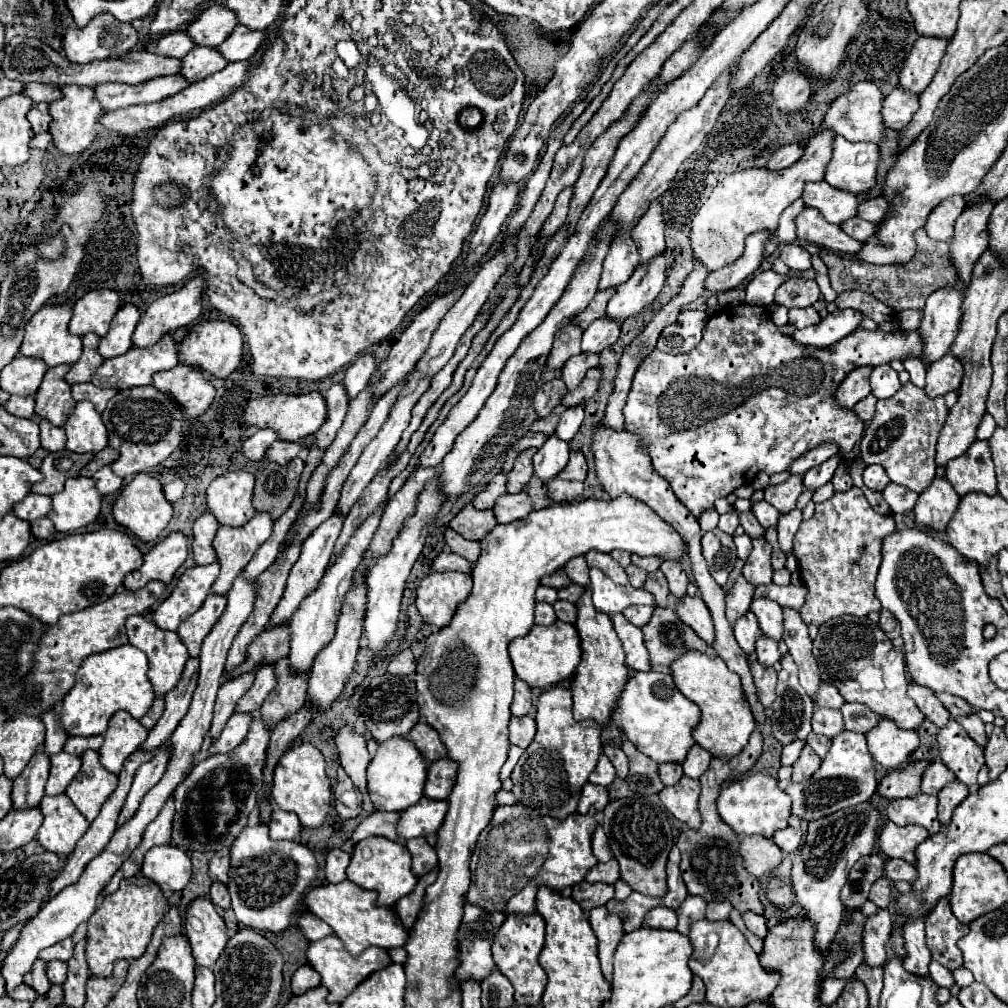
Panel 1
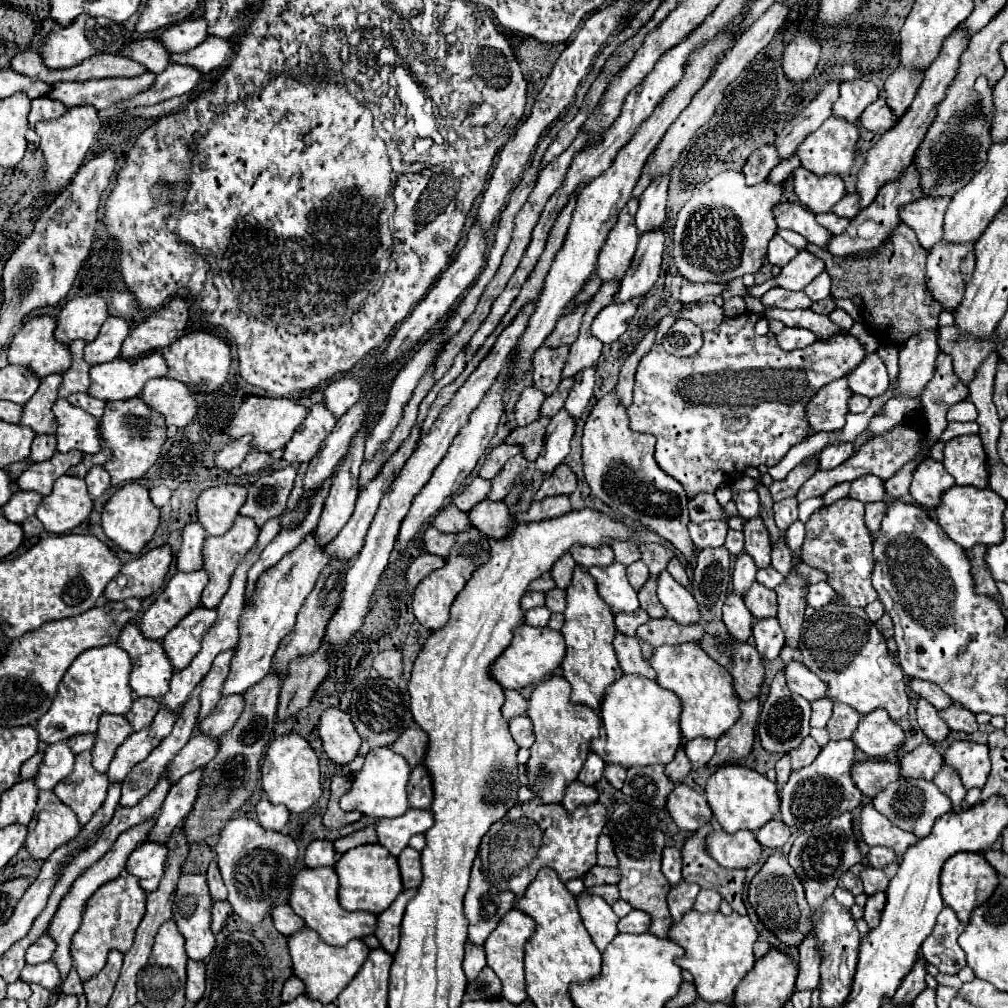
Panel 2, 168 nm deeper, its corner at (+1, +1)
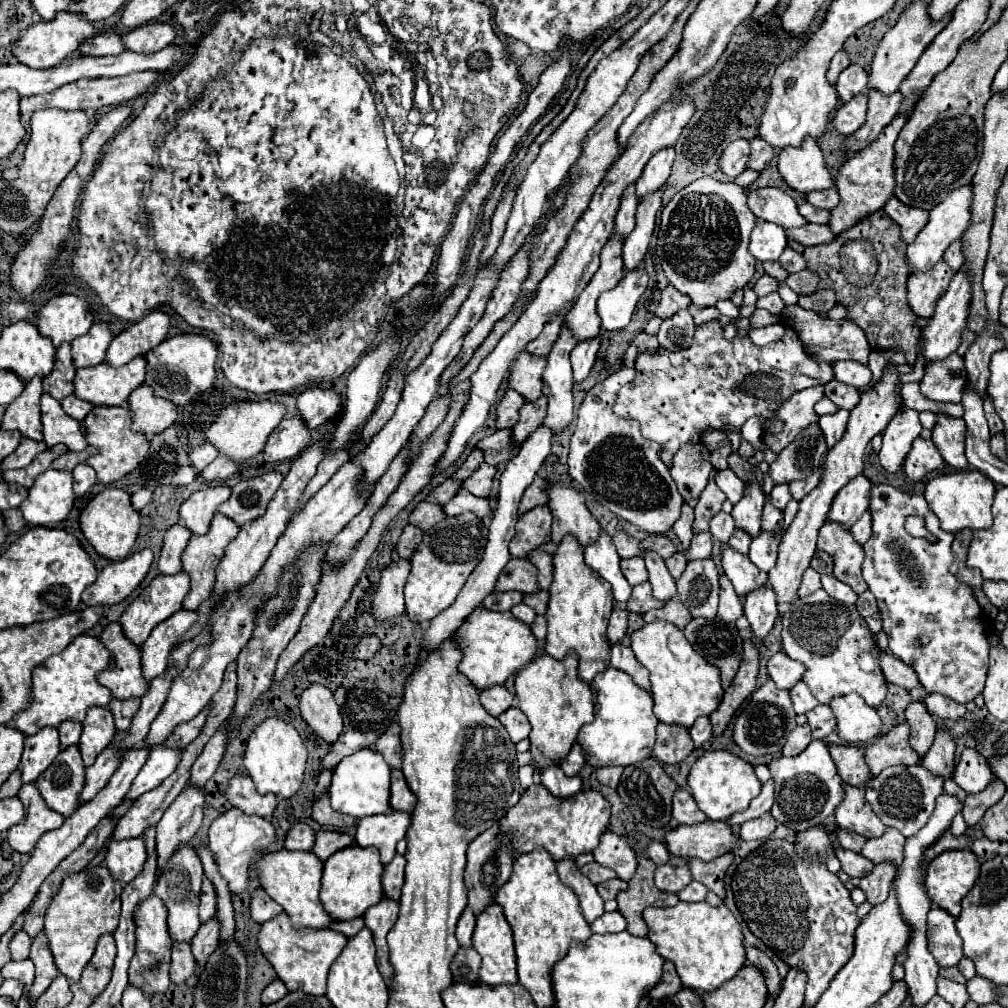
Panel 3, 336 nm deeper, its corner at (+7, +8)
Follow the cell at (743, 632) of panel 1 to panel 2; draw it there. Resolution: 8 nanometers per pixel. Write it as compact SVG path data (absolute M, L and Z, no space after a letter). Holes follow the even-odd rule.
M731 592L725 600L725 606L723 606L723 622L729 630L729 634L741 642L747 642L747 638L751 636L753 620L755 618L747 610L747 606L743 604L743 598L739 594Z

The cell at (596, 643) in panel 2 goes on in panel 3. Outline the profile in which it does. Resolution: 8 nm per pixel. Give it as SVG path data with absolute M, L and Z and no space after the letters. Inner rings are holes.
M565 537L555 555L555 575L549 587L551 601L547 605L547 639L545 651L555 659L565 659L569 651L579 657L577 677L585 683L593 681L599 671L609 667L609 641L607 641L607 617L613 609L613 591L607 581L603 581L593 569L583 563L583 549L575 537Z

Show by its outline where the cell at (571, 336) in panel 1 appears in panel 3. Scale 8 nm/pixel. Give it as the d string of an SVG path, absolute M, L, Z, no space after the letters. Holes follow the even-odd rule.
M521 351L517 361L511 367L509 387L519 391L525 401L535 401L543 395L543 369L547 367L547 357L535 357L527 351Z

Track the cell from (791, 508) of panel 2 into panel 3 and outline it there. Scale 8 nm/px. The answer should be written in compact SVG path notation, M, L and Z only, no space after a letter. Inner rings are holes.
M775 485L773 487L773 491L771 491L771 495L769 495L769 501L771 501L771 505L775 505L777 509L785 509L785 505L791 501L791 493L789 493L789 487L787 485Z

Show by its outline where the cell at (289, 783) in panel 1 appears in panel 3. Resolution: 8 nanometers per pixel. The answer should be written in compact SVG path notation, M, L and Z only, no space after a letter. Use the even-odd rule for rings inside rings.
M265 719L261 725L255 727L247 741L247 751L243 765L247 773L251 775L255 787L259 793L275 793L281 797L293 797L305 777L305 765L307 765L307 749L301 739L301 735L295 731L293 725L281 721L281 719Z

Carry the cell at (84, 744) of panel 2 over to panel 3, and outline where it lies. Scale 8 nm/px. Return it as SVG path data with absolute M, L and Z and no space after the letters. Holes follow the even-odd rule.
M63 721L59 727L59 737L61 737L61 749L67 749L69 745L77 745L81 737L81 723L79 721Z

